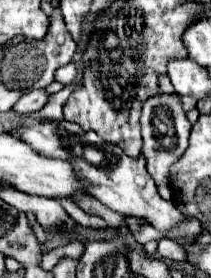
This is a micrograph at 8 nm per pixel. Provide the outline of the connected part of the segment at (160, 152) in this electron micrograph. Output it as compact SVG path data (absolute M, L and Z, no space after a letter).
M160 93L156 97L150 97L144 103L140 123L142 123L142 137L144 137L142 155L148 161L148 173L156 179L156 183L170 183L170 167L184 155L188 147L190 127L192 127L186 119L186 113L182 111L180 95Z

